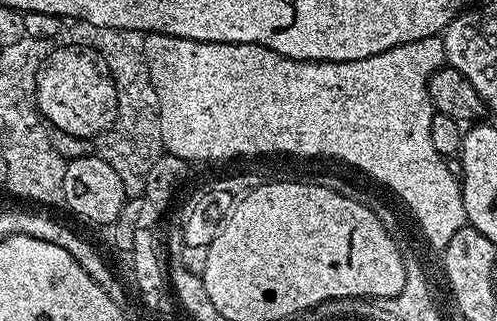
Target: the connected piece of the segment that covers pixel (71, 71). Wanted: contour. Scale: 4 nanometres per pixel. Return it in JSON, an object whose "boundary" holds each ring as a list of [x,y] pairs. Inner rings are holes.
{"boundary":[[[61,51],[49,59],[49,67],[38,71],[41,75],[41,108],[43,113],[61,123],[65,131],[89,135],[89,131],[110,129],[117,121],[113,112],[113,79],[105,75],[105,63],[93,51]]]}

